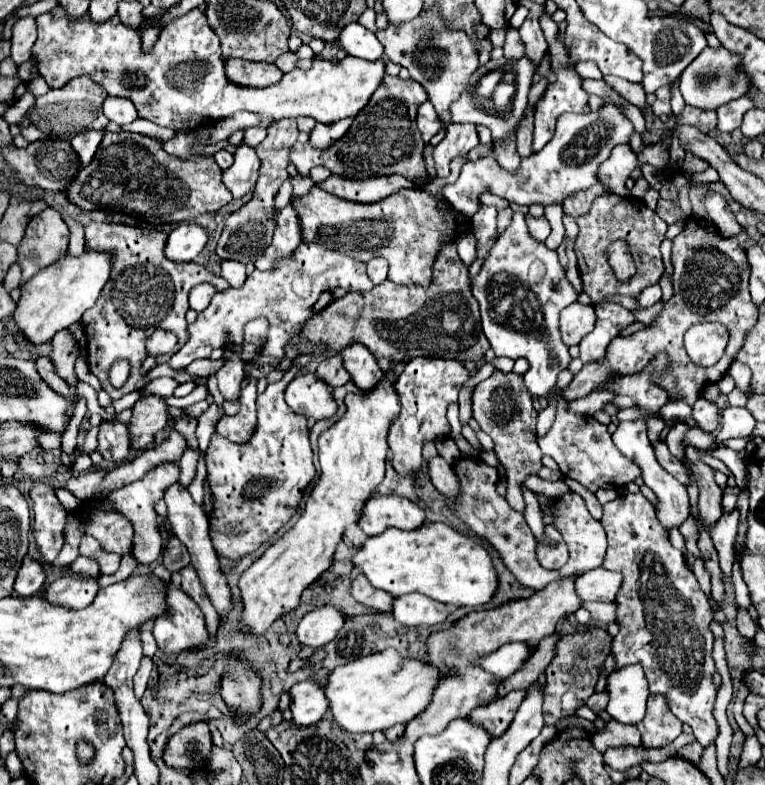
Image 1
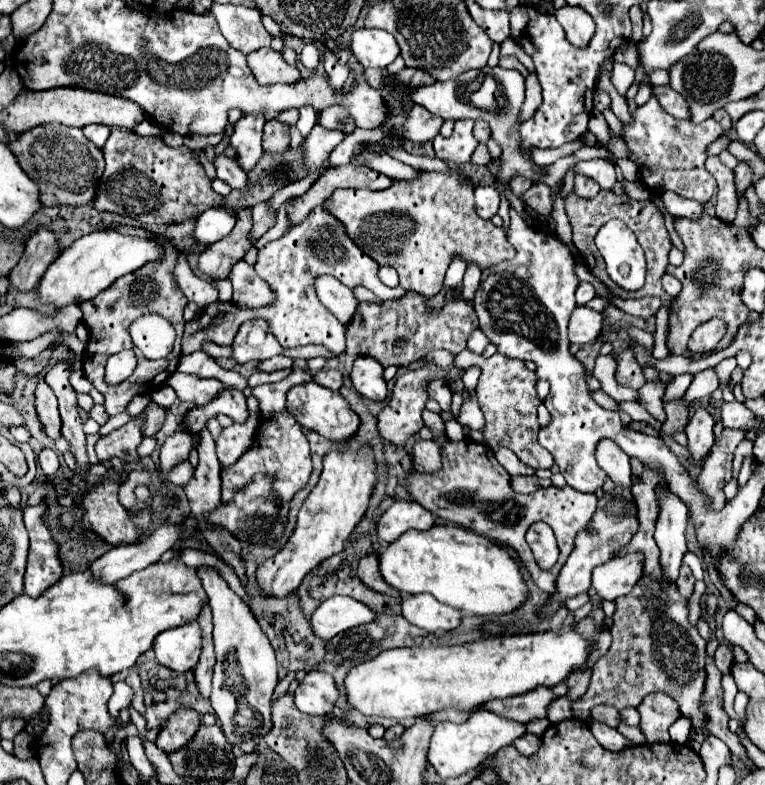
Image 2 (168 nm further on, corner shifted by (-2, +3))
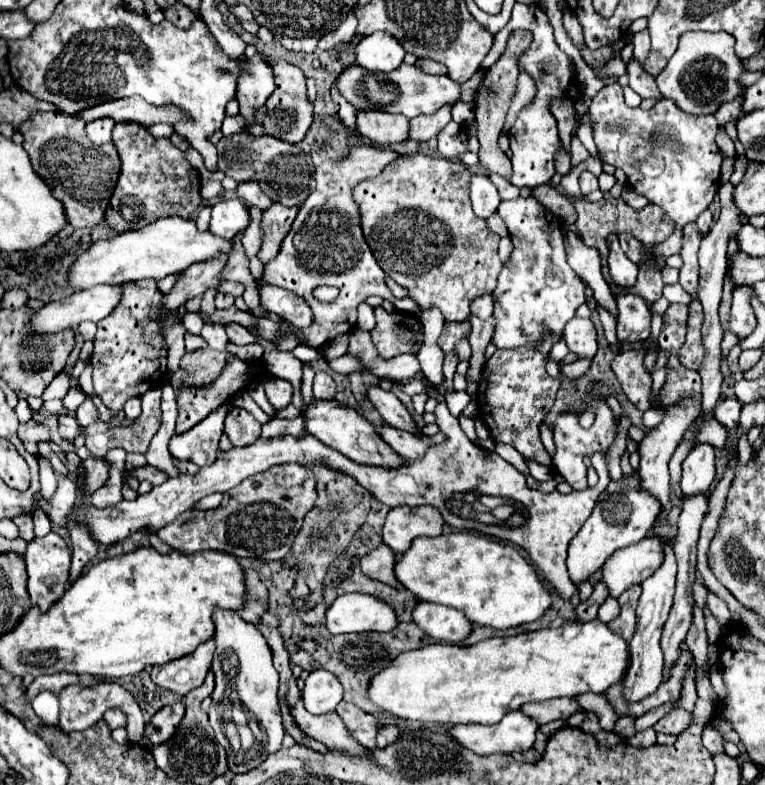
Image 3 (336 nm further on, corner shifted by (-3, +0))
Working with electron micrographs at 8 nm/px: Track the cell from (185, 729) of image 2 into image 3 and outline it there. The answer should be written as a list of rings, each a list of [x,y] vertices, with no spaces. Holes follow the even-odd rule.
[[[172,703],[172,705],[166,705],[164,709],[160,709],[148,723],[146,723],[146,729],[144,729],[144,737],[148,741],[152,741],[154,745],[160,745],[160,743],[166,743],[178,723],[182,721],[184,717],[184,703]]]

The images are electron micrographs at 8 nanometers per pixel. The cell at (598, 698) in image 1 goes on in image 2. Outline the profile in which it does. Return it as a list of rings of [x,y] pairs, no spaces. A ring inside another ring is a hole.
[[[599,704],[591,710],[591,720],[599,720],[599,722],[605,722],[607,726],[617,726],[619,724],[619,712],[611,706],[605,706],[605,704]]]

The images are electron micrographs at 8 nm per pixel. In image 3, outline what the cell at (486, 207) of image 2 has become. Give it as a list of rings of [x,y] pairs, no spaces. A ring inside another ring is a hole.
[[[486,175],[470,177],[470,203],[474,213],[482,219],[488,219],[492,213],[496,213],[496,207],[500,205],[498,189]]]

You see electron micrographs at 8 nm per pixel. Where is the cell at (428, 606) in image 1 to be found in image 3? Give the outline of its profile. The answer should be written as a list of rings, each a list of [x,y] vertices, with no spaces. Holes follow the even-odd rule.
[[[418,603],[414,609],[414,623],[428,633],[430,637],[446,643],[460,643],[464,641],[470,631],[472,623],[466,619],[466,615],[458,609],[436,605],[436,603]]]

